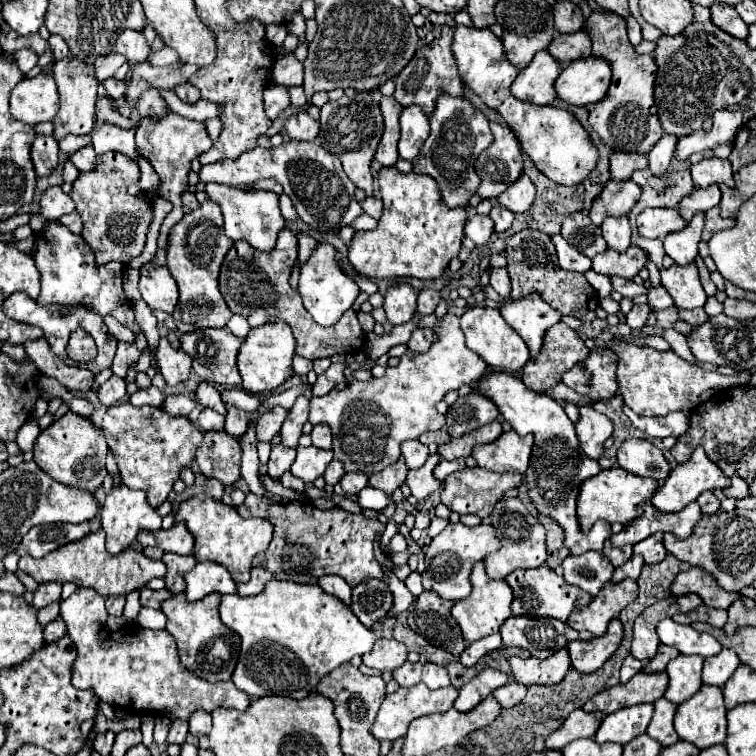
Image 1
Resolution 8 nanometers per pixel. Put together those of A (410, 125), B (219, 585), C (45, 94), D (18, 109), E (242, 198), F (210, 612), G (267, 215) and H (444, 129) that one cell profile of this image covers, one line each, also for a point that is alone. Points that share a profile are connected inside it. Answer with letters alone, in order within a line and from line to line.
A
B
C D
E G
F
H

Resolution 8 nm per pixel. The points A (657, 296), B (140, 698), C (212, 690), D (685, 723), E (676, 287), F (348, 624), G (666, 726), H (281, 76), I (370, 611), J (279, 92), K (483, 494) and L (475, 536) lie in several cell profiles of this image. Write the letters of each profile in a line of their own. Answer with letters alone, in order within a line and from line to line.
A
B C
D
E
F
G
H
I
J
K
L

